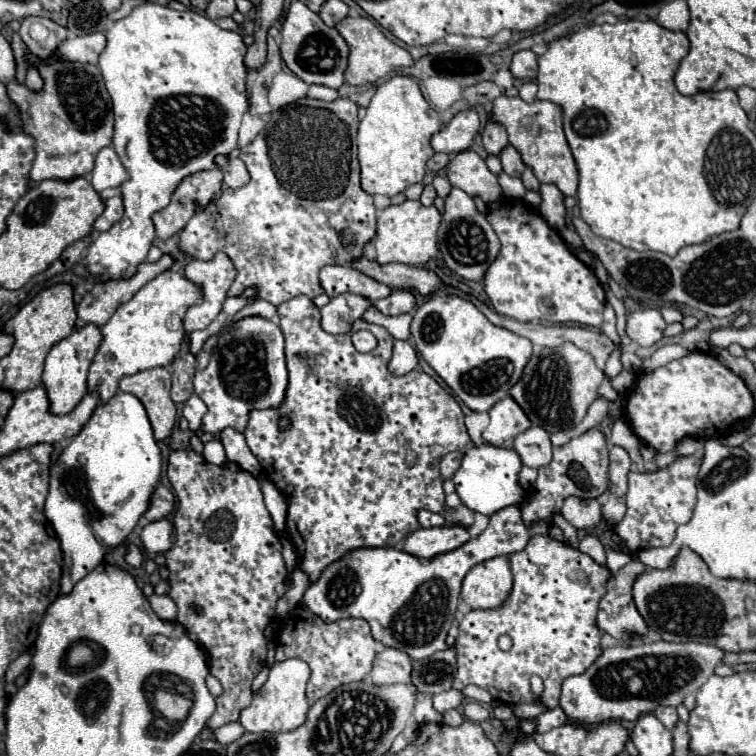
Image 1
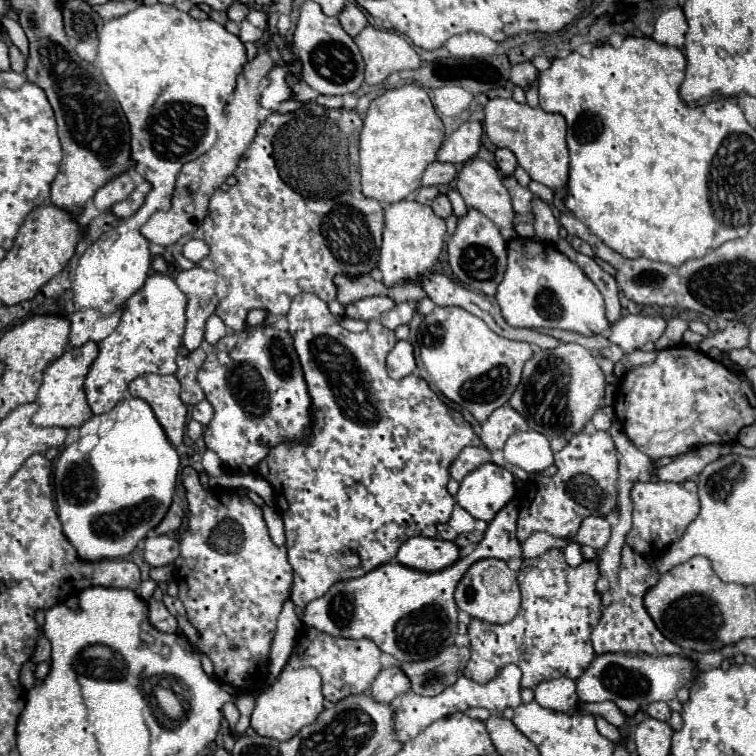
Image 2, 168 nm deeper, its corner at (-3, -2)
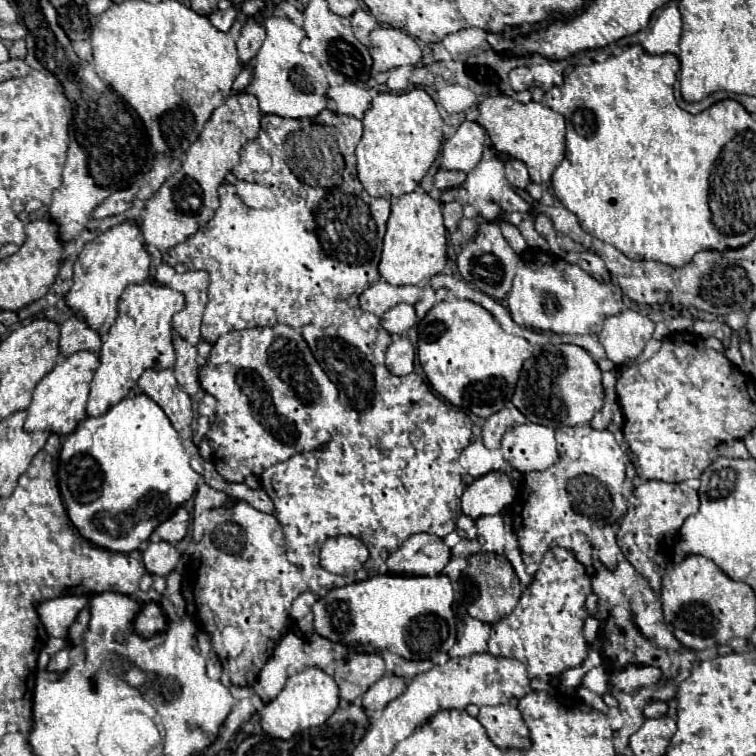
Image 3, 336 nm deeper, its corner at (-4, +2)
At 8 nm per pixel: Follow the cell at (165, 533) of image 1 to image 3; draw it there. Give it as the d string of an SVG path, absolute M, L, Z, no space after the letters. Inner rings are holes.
M149 542L147 552L143 554L143 566L147 574L169 576L179 562L179 552L169 542Z

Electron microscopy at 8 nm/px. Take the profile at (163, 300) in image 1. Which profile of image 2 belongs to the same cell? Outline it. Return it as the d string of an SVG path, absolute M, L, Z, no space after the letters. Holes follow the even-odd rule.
M152 274L146 284L128 298L116 330L104 338L98 348L100 354L94 360L86 380L84 392L94 414L110 412L122 398L128 384L142 374L174 374L176 354L182 344L186 326L186 294L178 288L172 276Z

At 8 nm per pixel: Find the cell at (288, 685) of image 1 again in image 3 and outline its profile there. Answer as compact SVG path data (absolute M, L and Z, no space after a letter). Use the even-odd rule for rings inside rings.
M305 668L287 680L285 690L275 698L275 702L257 704L261 714L263 730L279 740L291 740L297 732L321 726L339 708L339 688L337 682L319 668Z

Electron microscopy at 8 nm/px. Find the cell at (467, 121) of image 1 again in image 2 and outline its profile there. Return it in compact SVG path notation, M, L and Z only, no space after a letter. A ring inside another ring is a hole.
M476 120L464 122L442 142L438 150L438 160L452 162L456 166L468 162L472 156L478 154L480 138L482 138L482 124Z

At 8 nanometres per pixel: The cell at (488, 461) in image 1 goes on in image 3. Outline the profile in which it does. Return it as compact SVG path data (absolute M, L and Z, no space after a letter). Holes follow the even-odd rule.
M487 474L469 484L459 500L461 514L469 520L477 520L491 514L501 514L513 503L516 490L505 474Z

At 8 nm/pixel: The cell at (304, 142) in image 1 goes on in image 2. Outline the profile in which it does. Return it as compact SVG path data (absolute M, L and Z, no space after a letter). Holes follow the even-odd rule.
M304 102L292 112L272 112L258 128L254 142L240 156L234 176L238 184L226 192L214 192L208 214L200 228L182 236L172 246L172 256L182 270L190 268L190 260L182 256L182 246L190 238L200 238L210 246L210 254L198 264L206 270L230 278L230 290L218 304L216 314L232 330L244 330L244 318L250 308L268 310L266 324L284 316L290 302L300 292L312 292L324 302L336 298L332 278L336 274L362 274L376 268L382 244L384 214L378 200L366 198L360 192L358 172L358 136L362 118L354 110L330 110L316 102Z

